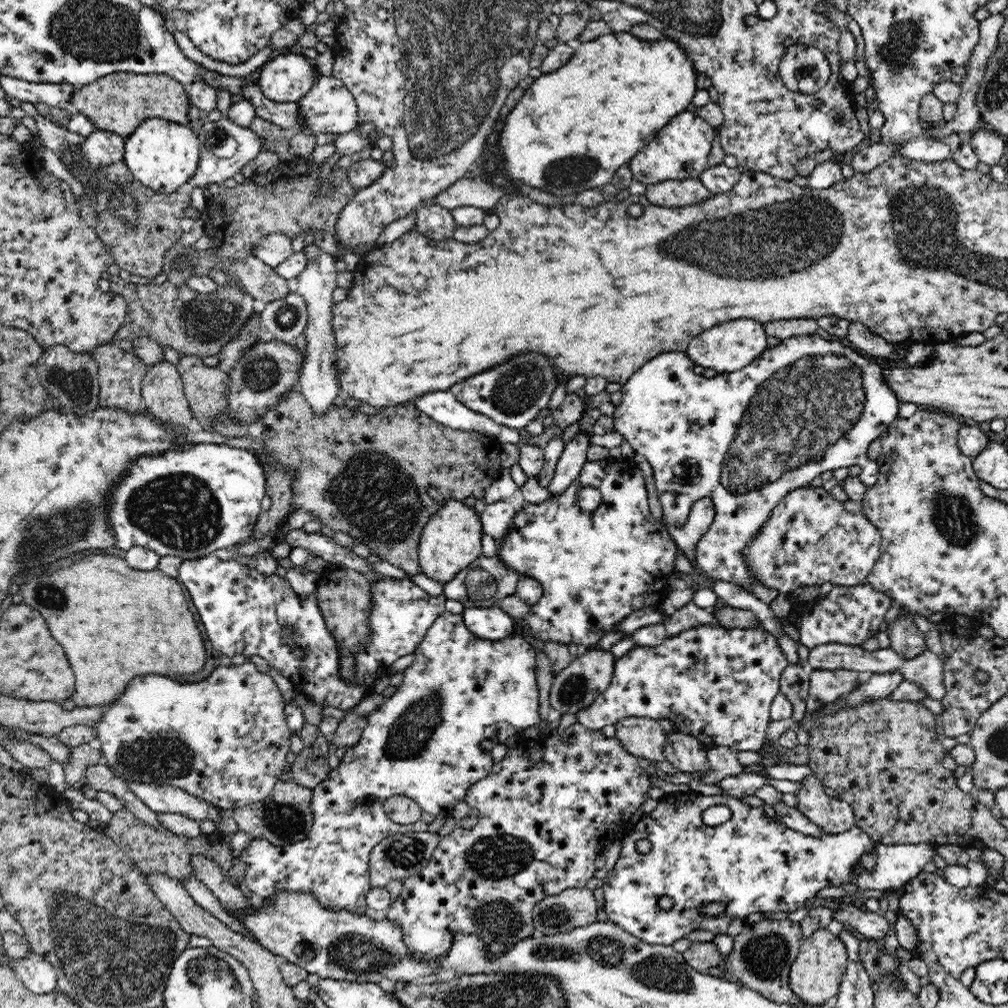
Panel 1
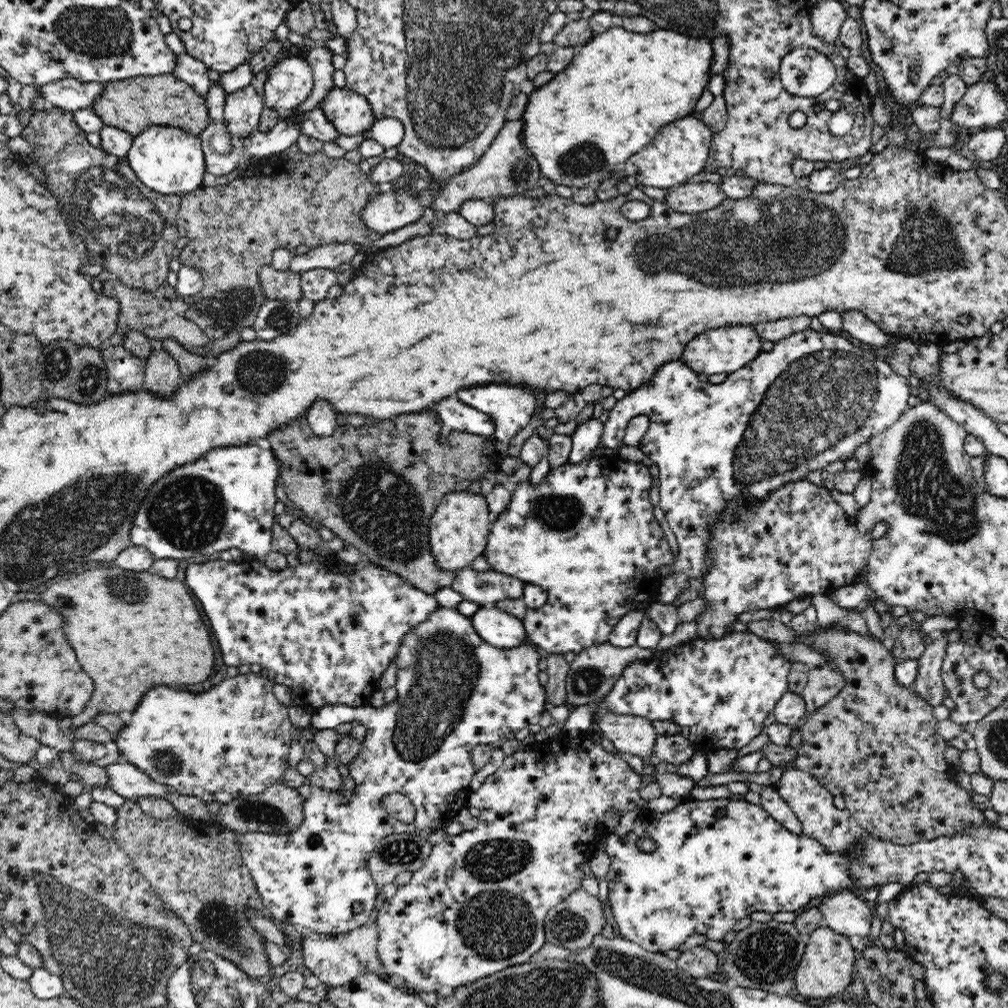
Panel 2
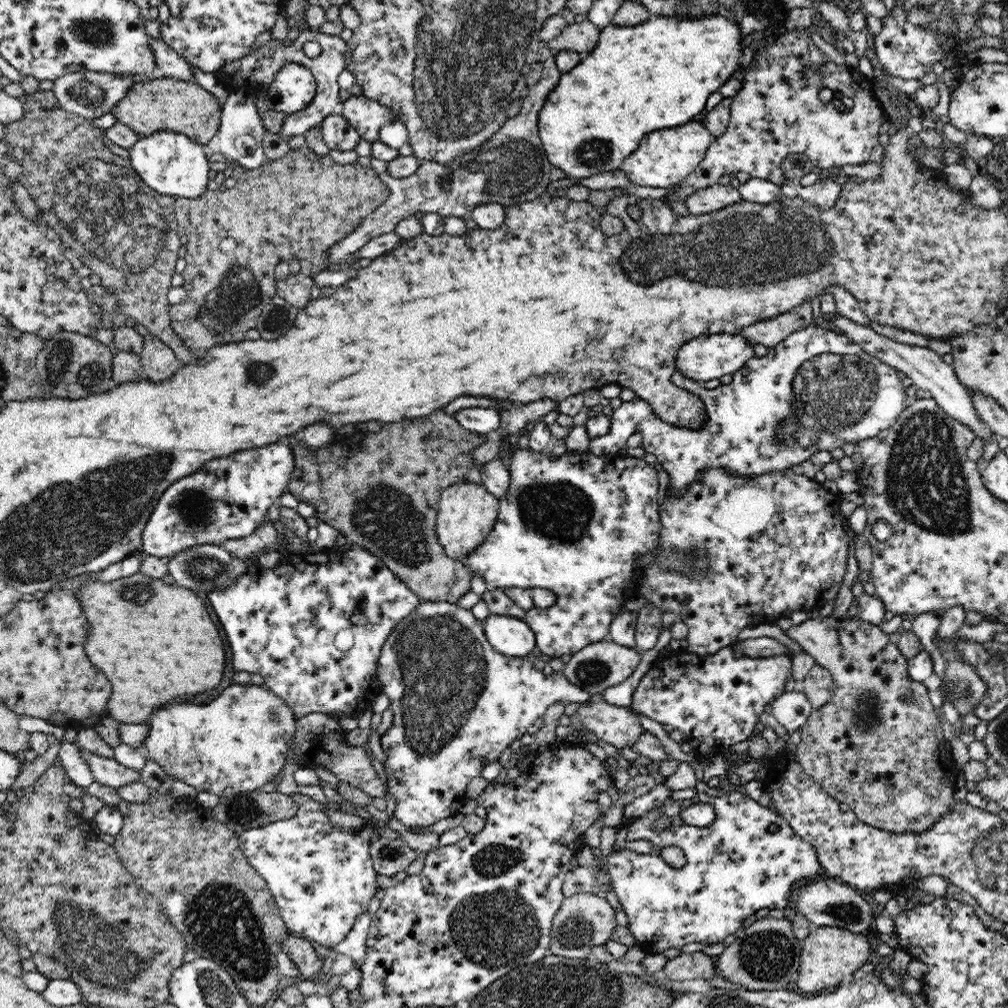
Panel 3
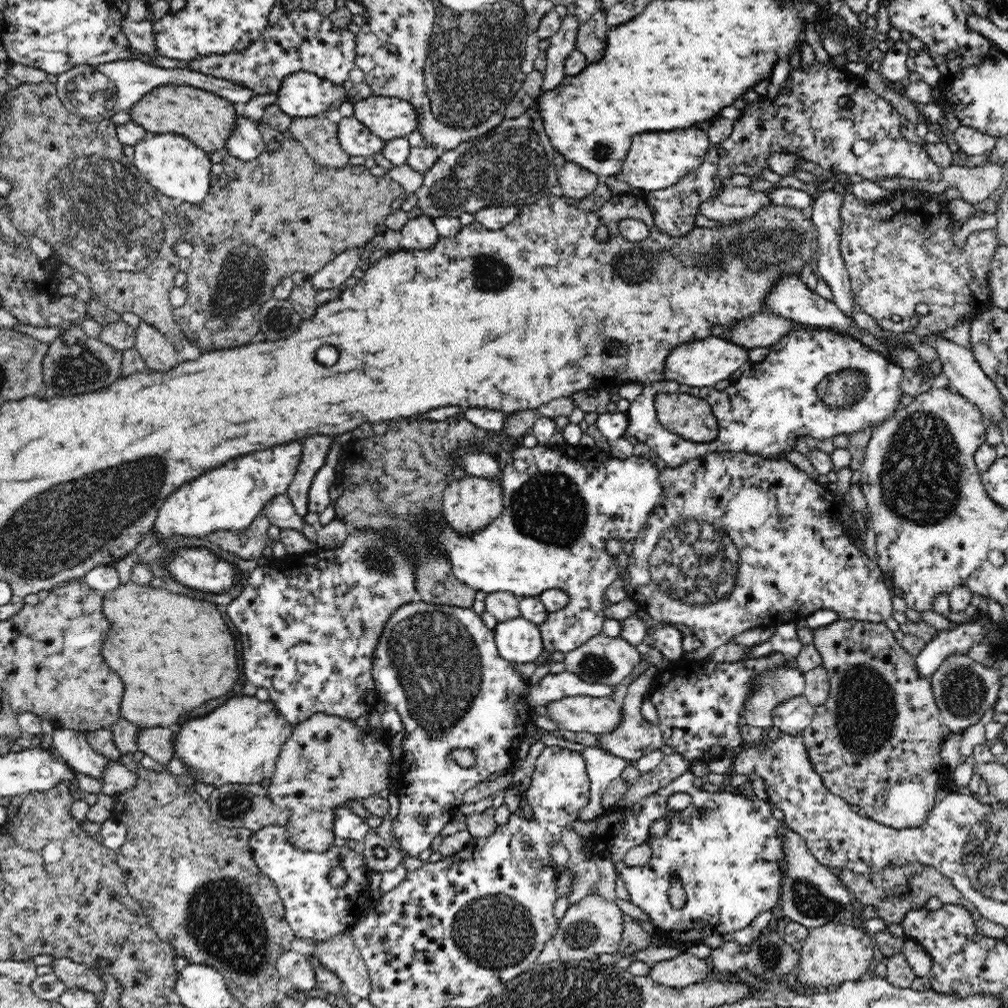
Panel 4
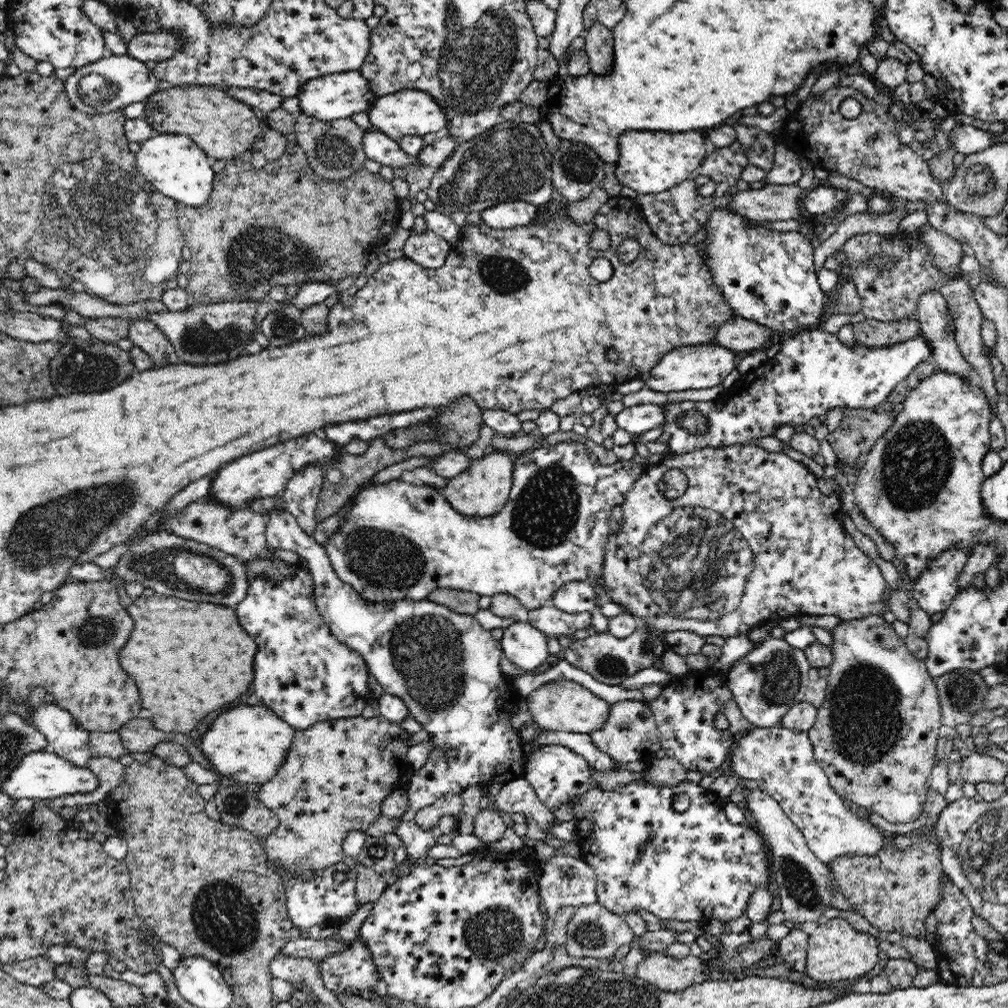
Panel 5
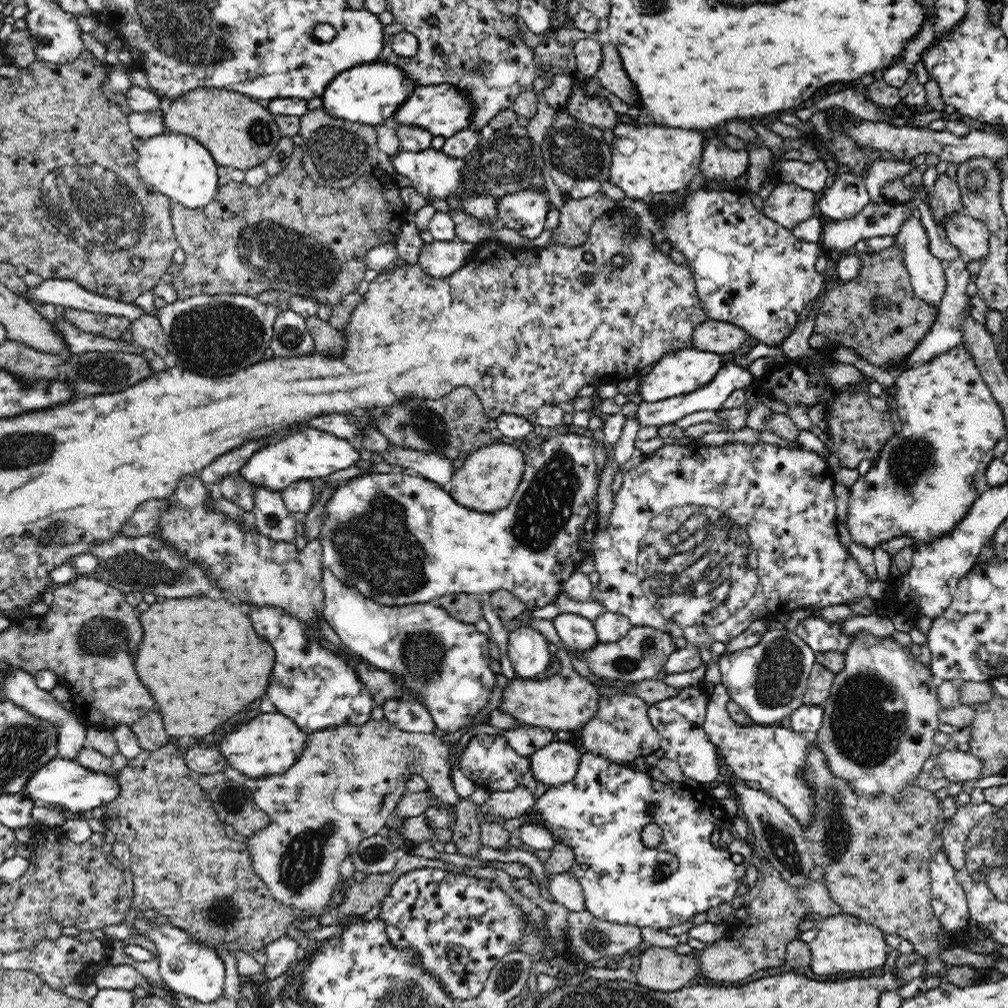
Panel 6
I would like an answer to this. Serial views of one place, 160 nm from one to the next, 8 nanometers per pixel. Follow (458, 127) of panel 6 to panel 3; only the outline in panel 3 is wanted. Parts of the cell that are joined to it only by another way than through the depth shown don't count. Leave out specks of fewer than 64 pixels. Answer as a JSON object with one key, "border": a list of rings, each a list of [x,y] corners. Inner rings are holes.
{"border":[[[350,95],[343,100],[341,115],[350,123],[359,135],[370,143],[379,139],[379,130],[382,125],[395,118],[395,114],[379,102],[367,96]]]}

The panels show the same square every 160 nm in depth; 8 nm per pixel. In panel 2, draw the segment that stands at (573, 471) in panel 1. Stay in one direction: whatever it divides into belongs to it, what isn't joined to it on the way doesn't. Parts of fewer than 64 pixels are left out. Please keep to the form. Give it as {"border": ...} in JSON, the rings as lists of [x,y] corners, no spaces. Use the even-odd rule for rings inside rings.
{"border":[[[592,417],[584,424],[578,425],[571,434],[572,448],[568,463],[578,464],[578,462],[595,455],[594,452],[600,447],[602,433],[603,424],[599,418]]]}

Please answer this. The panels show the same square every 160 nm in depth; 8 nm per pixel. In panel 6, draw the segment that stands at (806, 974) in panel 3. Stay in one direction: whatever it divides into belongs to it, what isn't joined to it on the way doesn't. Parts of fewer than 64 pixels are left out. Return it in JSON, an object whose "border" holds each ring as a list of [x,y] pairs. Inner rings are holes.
{"border":[[[840,914],[828,916],[820,921],[818,934],[809,943],[811,970],[818,976],[860,972],[883,966],[886,960],[886,943],[882,931],[864,922],[858,916]]]}

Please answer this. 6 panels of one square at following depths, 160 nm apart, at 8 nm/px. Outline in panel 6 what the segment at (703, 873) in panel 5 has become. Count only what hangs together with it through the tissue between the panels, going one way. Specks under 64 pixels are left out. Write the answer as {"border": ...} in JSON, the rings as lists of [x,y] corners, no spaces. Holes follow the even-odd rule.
{"border":[[[582,751],[581,762],[576,776],[574,776],[570,782],[566,782],[566,784],[548,788],[543,795],[537,798],[536,802],[534,802],[534,808],[532,808],[528,814],[540,816],[543,822],[541,824],[536,824],[544,825],[546,828],[549,828],[549,830],[553,832],[553,838],[555,838],[556,843],[564,843],[564,845],[570,847],[570,851],[576,855],[576,862],[572,865],[572,868],[570,868],[570,873],[572,873],[572,875],[576,877],[576,881],[582,885],[586,910],[590,911],[596,918],[611,923],[631,924],[640,928],[643,926],[650,926],[650,928],[659,930],[662,928],[670,928],[671,926],[678,926],[678,924],[684,924],[684,922],[688,922],[690,918],[693,918],[697,914],[706,913],[711,908],[720,906],[720,904],[731,902],[732,898],[738,894],[740,884],[744,882],[746,868],[748,868],[750,858],[752,858],[753,848],[738,835],[738,832],[733,827],[732,819],[728,816],[728,813],[724,811],[720,800],[714,798],[711,792],[697,792],[696,788],[682,787],[677,781],[664,783],[654,780],[649,772],[637,772],[630,768],[624,768],[624,766],[620,766],[620,763],[608,761],[606,758],[585,751]],[[648,806],[654,806],[654,810],[650,812]],[[652,823],[658,824],[658,826],[662,828],[662,842],[660,842],[656,848],[646,848],[646,846],[642,844],[640,833],[644,826]],[[716,828],[728,830],[732,834],[733,840],[727,848],[716,848],[710,843],[710,834],[712,834]]]}

